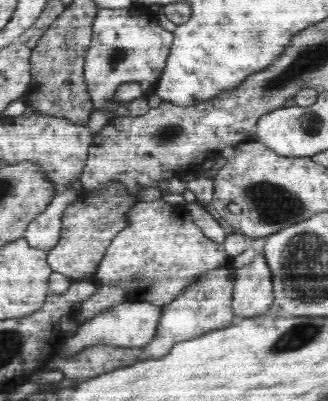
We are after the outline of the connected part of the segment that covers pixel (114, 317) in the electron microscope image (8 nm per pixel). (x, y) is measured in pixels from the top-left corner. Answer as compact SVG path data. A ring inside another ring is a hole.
M124 301L118 305L109 306L101 310L99 314L95 314L92 318L79 326L78 333L74 337L67 337L60 347L59 354L64 357L72 357L73 354L82 352L92 345L113 345L116 348L139 348L144 347L155 339L156 329L158 329L161 308L140 301Z

